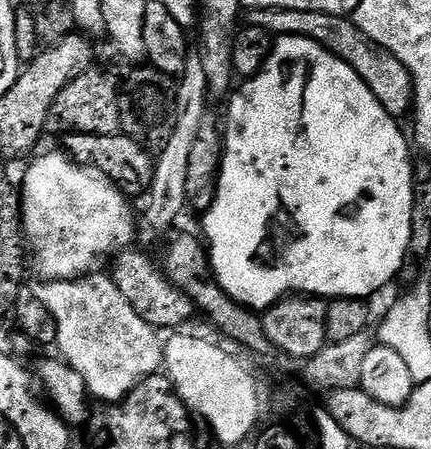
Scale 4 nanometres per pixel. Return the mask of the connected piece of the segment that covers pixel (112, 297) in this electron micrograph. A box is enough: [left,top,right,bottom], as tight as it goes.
[39,273,163,404]

